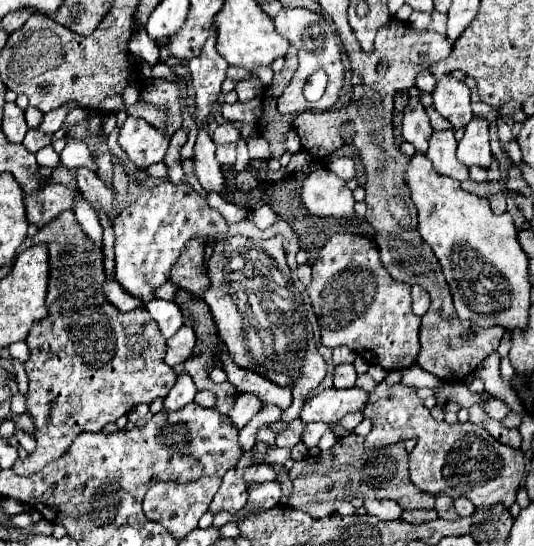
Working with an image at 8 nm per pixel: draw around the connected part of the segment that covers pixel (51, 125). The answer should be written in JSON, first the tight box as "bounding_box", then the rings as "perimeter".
{"bounding_box":[38,102,78,134],"perimeter":[[[68,102],[68,104],[64,104],[64,106],[60,106],[60,108],[56,108],[56,110],[48,112],[48,114],[44,114],[42,124],[38,126],[38,130],[46,132],[46,134],[56,132],[56,130],[64,124],[64,118],[66,118],[68,110],[72,110],[72,108],[78,108],[78,106],[76,106],[76,102]]]}

